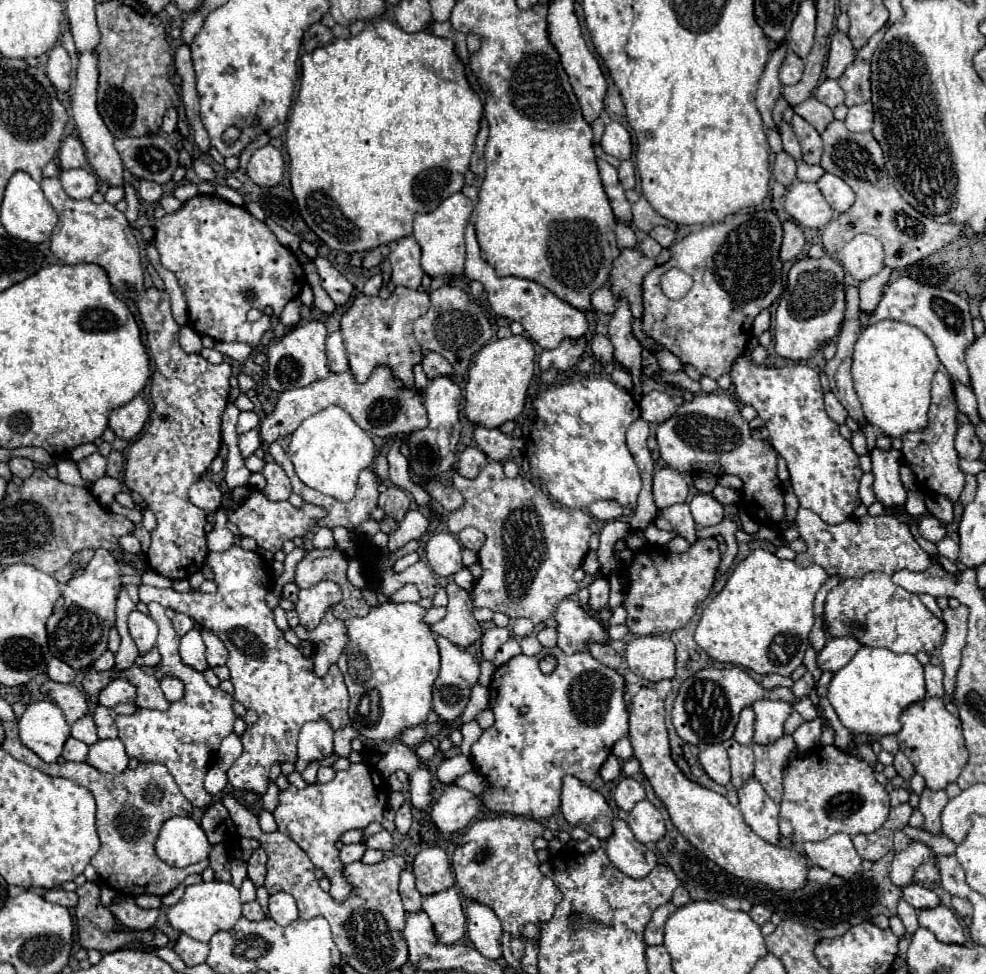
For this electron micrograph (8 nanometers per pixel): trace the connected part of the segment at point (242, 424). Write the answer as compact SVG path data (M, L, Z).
M252 411L252 413L240 413L240 419L238 419L238 425L236 425L236 433L238 435L242 435L242 433L246 433L248 429L252 429L252 427L258 427L258 415Z

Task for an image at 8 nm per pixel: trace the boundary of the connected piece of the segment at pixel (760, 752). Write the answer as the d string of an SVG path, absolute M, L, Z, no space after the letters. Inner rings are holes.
M790 735L780 737L768 745L754 745L754 777L764 787L774 803L782 801L782 771L786 769L788 761L804 757L804 751L796 749L796 743Z

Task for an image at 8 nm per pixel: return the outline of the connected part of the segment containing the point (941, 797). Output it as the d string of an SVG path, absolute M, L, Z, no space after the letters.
M924 789L920 795L918 811L924 815L924 829L932 835L940 835L940 813L948 803L946 791L930 791Z

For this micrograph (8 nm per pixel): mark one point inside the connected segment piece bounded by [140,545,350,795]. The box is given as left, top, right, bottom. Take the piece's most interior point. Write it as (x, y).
(269, 675)

